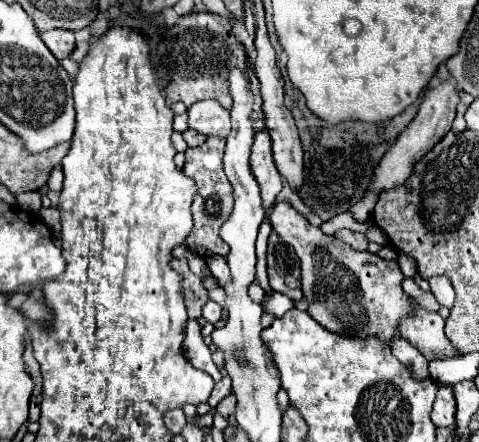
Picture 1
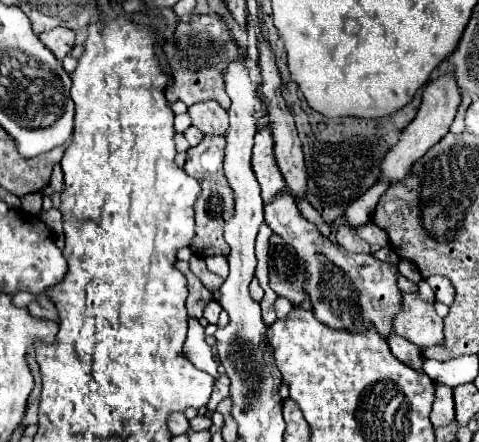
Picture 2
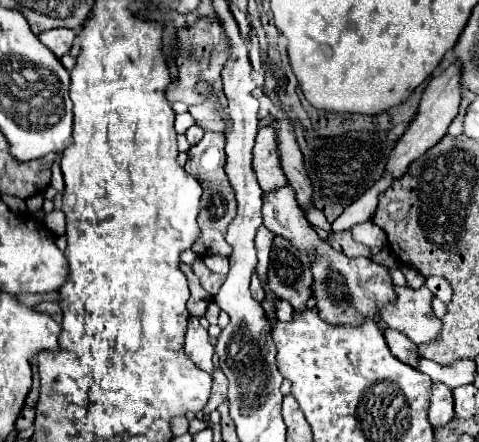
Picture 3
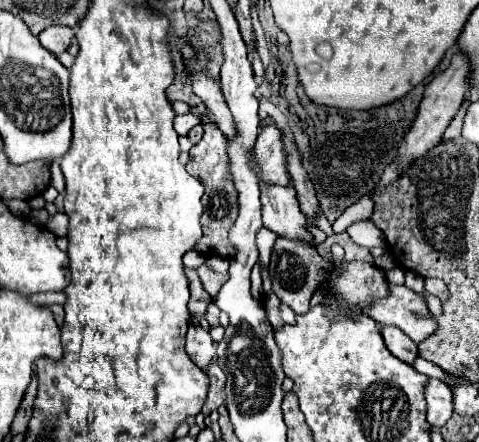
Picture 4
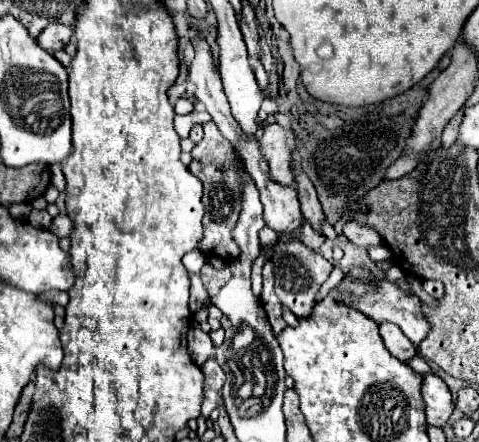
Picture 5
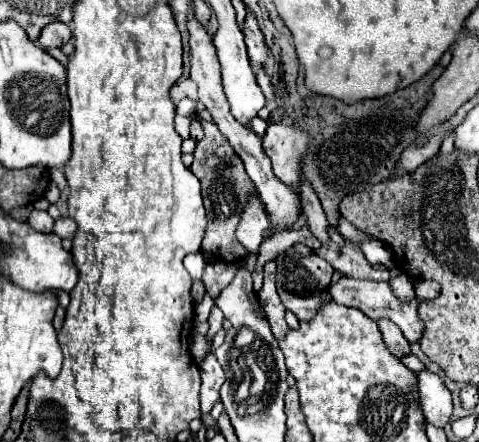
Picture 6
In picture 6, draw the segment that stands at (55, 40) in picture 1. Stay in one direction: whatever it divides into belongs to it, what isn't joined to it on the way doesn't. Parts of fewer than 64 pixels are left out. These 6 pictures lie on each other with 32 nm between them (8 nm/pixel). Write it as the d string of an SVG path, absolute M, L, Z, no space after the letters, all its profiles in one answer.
M50 22L40 32L38 44L42 48L60 48L64 42L70 40L70 36L72 36L72 32L64 22Z

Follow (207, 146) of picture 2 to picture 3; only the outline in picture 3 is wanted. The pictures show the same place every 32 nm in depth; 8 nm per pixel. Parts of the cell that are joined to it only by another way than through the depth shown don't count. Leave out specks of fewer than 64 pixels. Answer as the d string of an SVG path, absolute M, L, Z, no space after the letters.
M206 132L204 138L192 146L188 150L188 162L186 162L186 172L192 174L194 178L198 178L198 182L204 188L204 194L200 198L202 204L202 212L198 216L198 224L200 224L200 238L196 240L196 248L200 250L200 254L220 254L220 256L230 256L232 254L232 246L226 244L224 240L224 232L228 230L228 224L236 218L236 192L224 172L224 160L226 160L226 138L222 132Z

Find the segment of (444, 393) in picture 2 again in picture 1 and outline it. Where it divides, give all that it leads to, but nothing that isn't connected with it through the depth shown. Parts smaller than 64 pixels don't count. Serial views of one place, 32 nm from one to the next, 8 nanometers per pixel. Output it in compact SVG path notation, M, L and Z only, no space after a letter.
M438 386L438 394L432 408L432 424L434 426L452 426L456 416L456 402L450 386Z

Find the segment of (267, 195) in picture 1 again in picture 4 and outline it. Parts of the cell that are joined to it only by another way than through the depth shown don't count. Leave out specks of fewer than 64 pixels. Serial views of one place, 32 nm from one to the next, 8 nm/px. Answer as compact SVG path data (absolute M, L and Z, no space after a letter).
M264 126L256 138L256 160L262 164L262 180L268 184L288 186L292 178L288 176L286 156L284 156L284 132L276 126Z

